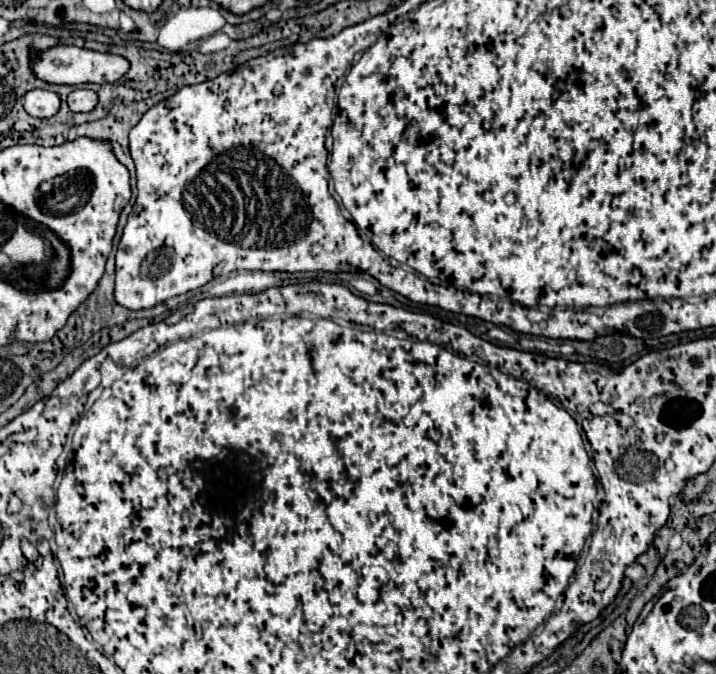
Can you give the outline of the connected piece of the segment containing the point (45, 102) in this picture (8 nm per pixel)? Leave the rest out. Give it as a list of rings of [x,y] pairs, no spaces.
[[[29,90],[23,96],[25,112],[37,118],[51,118],[59,112],[59,96],[49,90]]]

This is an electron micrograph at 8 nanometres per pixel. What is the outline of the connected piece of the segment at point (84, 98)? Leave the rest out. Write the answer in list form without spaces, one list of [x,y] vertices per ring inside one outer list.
[[[77,88],[69,94],[67,104],[69,104],[71,112],[89,112],[97,104],[97,94],[93,90],[87,90],[87,88]]]

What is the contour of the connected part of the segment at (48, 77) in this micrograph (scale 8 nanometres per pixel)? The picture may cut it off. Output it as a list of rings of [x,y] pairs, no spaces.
[[[55,46],[43,52],[39,60],[33,60],[33,70],[35,70],[35,76],[53,84],[87,84],[87,82],[103,84],[103,82],[115,82],[123,74],[127,74],[129,60],[125,60],[123,56],[93,52],[77,46]]]

